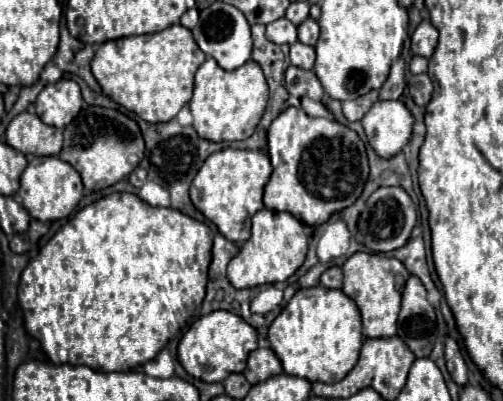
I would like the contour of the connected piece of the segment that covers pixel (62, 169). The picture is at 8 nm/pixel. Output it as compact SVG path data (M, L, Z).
M35 156L21 174L21 186L17 190L21 194L21 204L27 212L41 222L51 222L59 218L67 218L83 198L83 184L81 176L77 176L75 168L69 168L57 156Z

